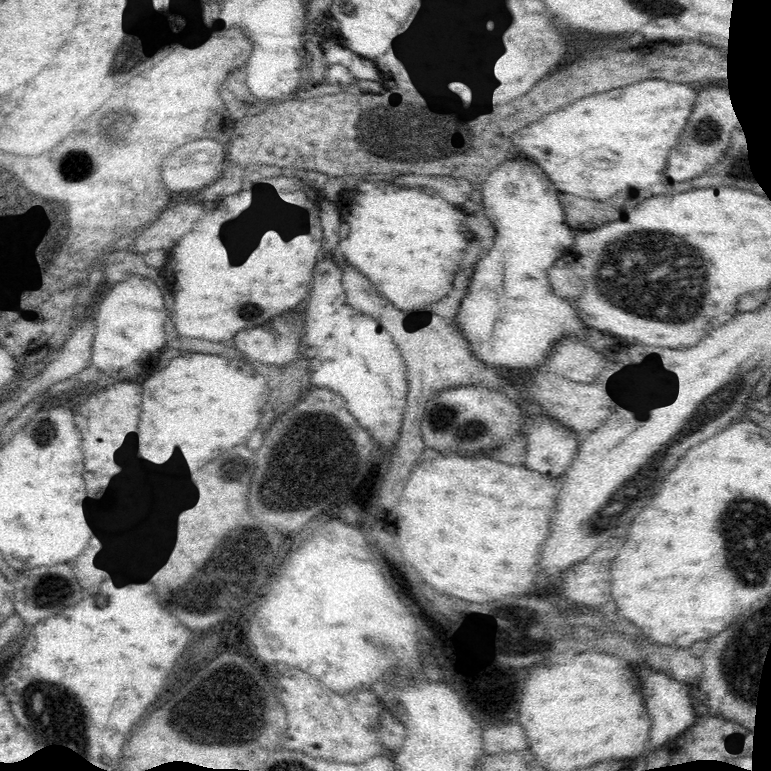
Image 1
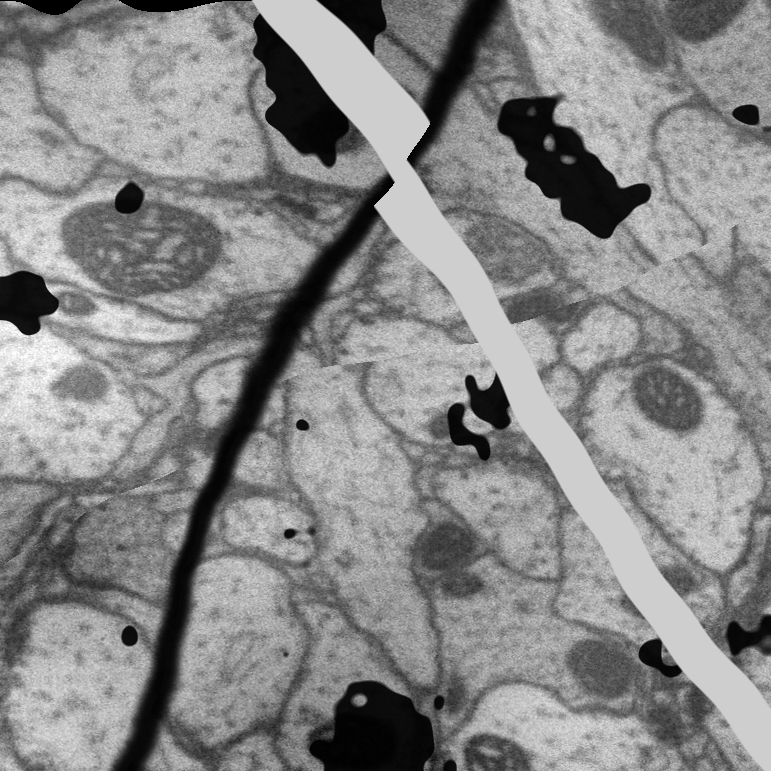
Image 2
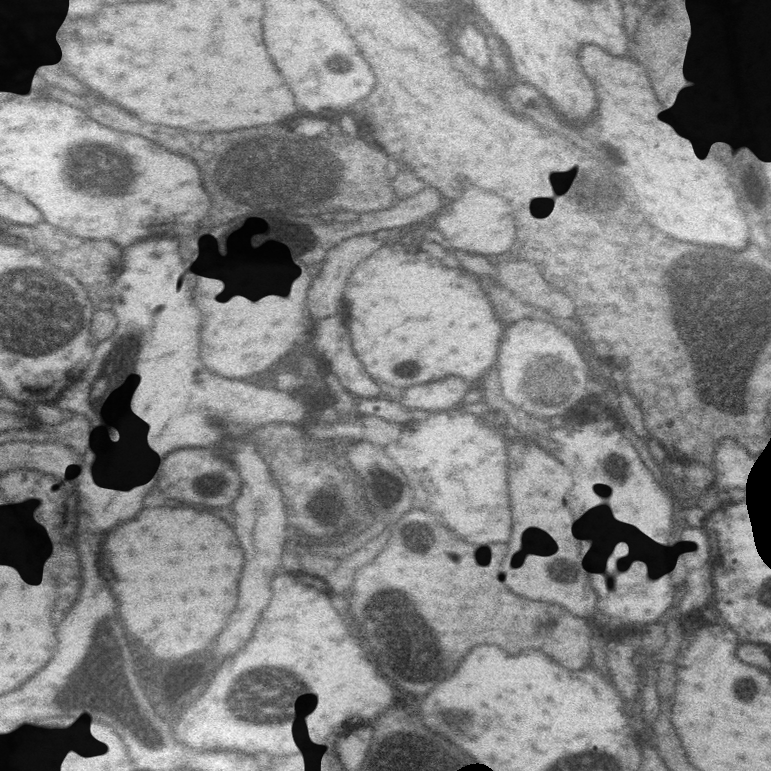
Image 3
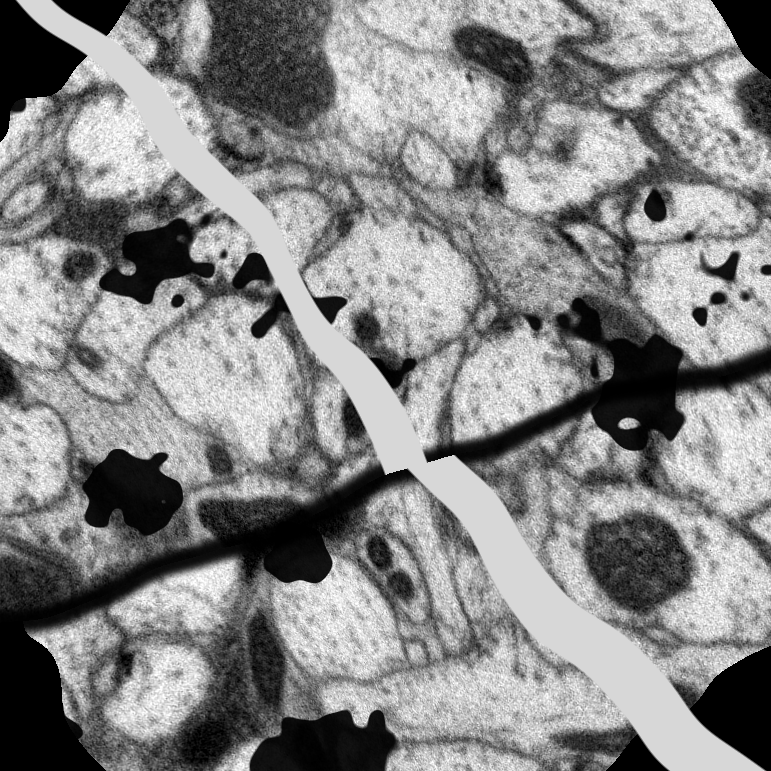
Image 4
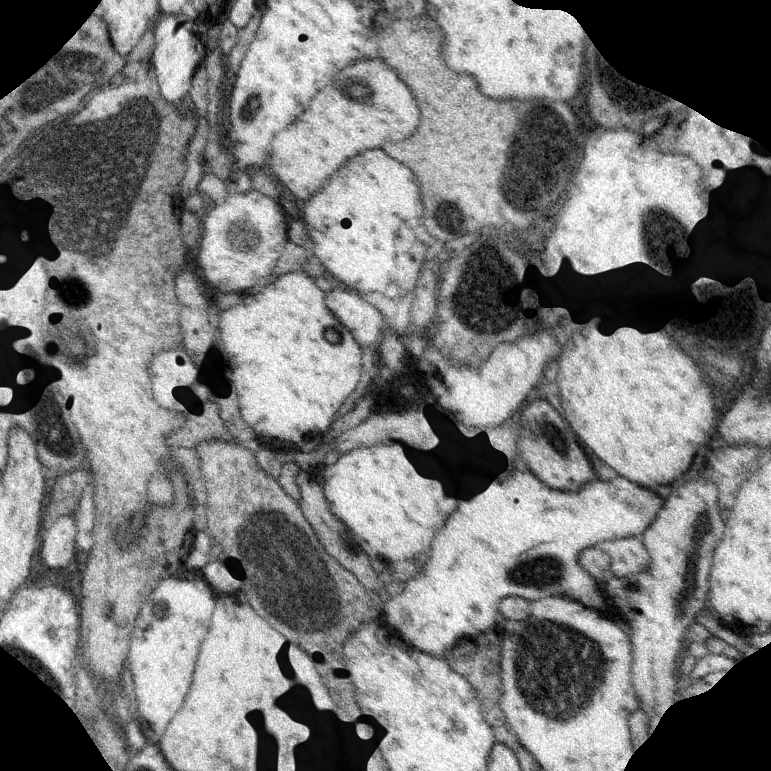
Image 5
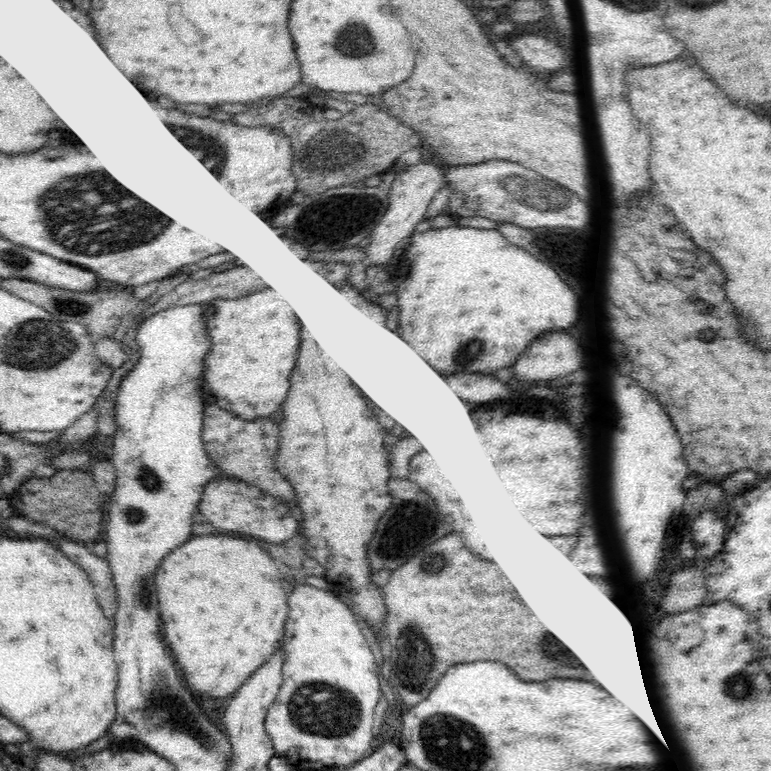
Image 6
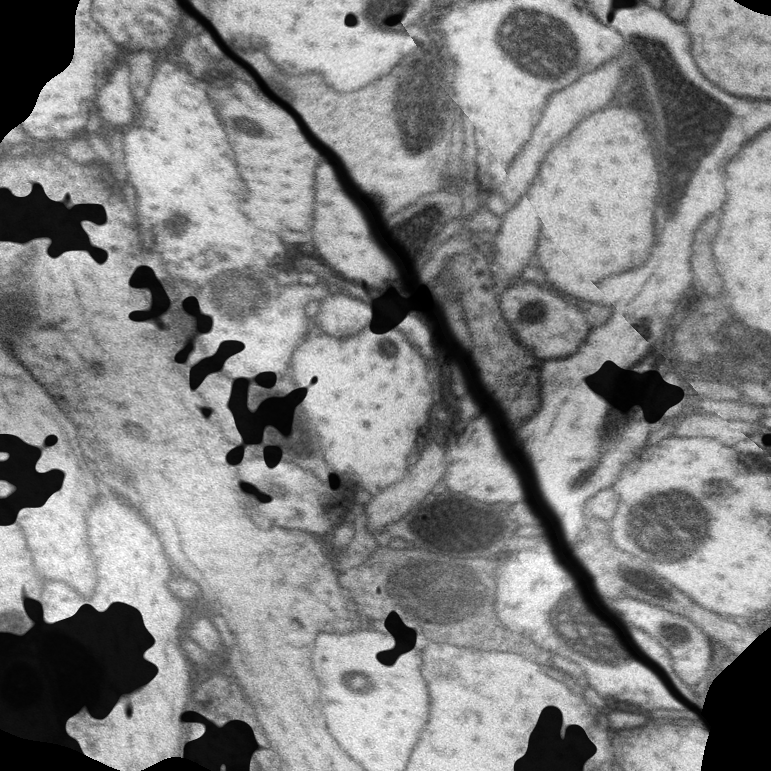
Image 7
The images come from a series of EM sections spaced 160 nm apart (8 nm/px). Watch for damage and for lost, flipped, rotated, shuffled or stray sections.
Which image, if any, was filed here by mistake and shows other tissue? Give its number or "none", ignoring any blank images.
none

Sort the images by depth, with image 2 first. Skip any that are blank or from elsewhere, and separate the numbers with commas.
2, 6, 7, 3, 5, 1, 4

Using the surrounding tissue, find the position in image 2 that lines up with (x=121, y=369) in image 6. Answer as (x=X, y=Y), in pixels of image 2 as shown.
(x=165, y=416)

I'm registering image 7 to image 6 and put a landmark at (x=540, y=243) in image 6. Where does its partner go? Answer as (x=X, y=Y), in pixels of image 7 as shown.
(x=313, y=442)

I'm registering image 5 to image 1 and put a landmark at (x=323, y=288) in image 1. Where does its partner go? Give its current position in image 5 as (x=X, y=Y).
(x=361, y=402)

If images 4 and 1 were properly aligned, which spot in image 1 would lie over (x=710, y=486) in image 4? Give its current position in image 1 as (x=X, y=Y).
(x=627, y=177)

